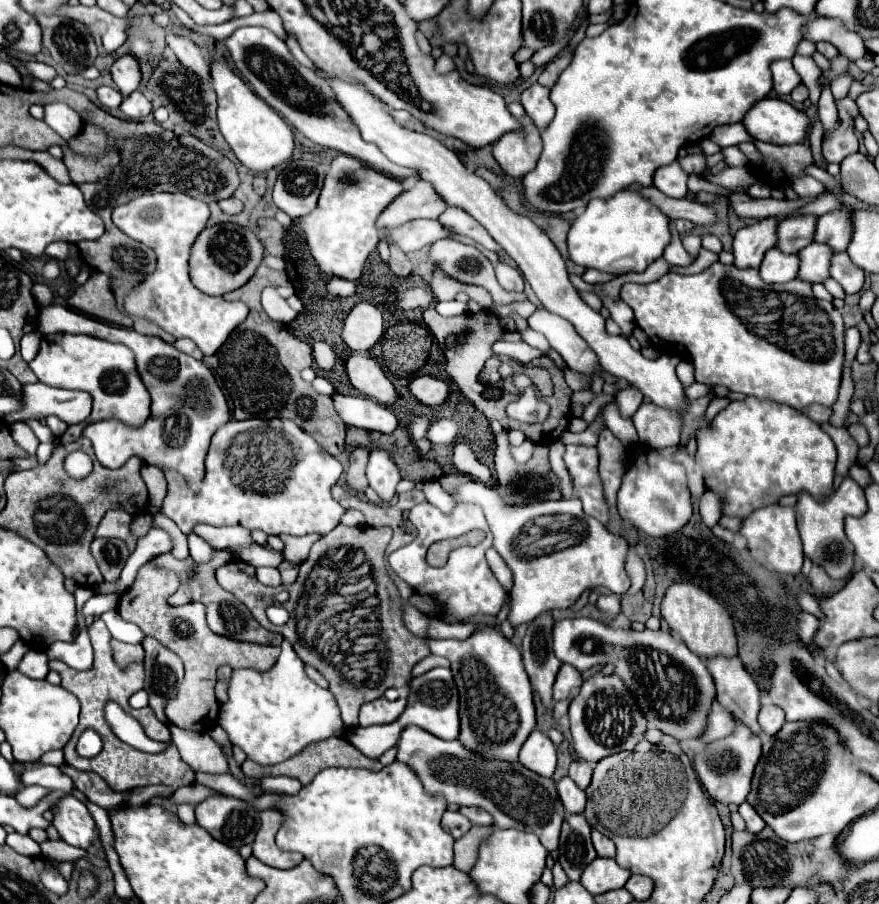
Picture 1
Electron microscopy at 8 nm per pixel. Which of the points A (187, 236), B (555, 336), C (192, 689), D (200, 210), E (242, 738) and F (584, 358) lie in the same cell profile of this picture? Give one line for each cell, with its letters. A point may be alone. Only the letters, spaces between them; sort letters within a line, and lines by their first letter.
A D
B F
C
E

